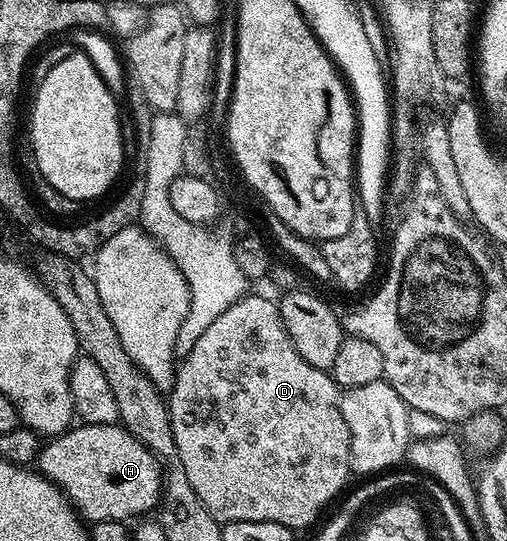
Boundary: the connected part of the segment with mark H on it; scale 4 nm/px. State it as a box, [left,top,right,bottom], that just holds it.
[35,423,163,522]

